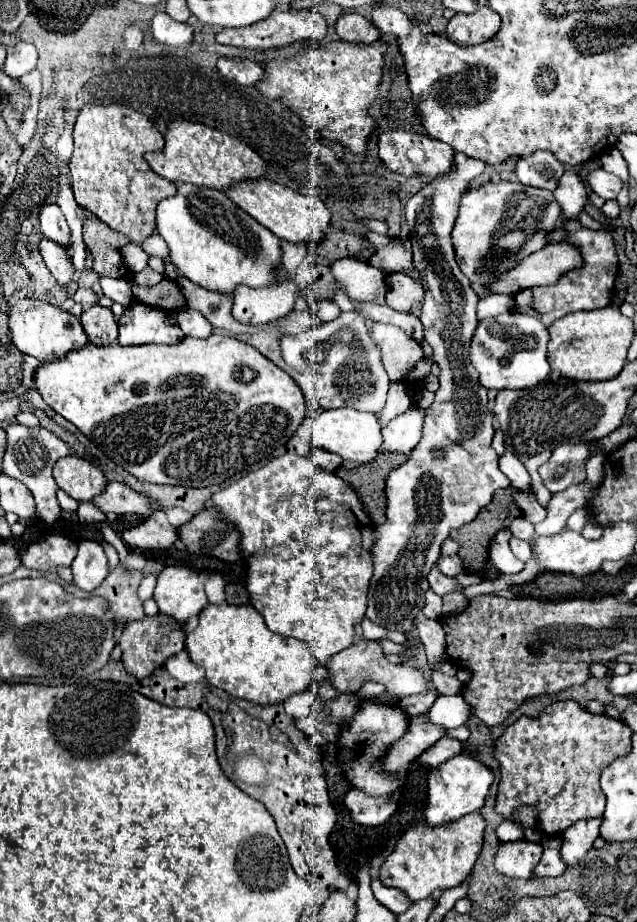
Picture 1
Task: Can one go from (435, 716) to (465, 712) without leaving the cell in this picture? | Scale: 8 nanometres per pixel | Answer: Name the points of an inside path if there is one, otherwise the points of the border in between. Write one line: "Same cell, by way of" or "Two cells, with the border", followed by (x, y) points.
Same cell, by way of (450, 711)

